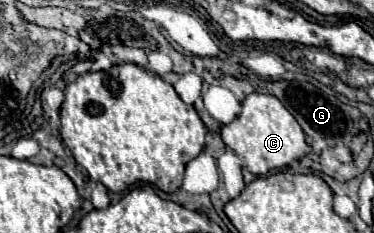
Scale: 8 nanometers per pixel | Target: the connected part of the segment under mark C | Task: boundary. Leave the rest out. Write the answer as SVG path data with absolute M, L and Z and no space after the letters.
M248 94L246 100L242 102L242 112L226 126L222 126L220 130L220 136L224 140L224 144L236 152L236 156L244 162L244 166L256 174L256 176L262 176L262 174L268 174L270 170L278 170L278 168L284 168L288 166L292 160L300 160L302 156L306 156L310 152L310 146L306 144L304 140L304 132L300 128L300 124L296 122L296 118L282 106L282 102L272 96L272 94Z

